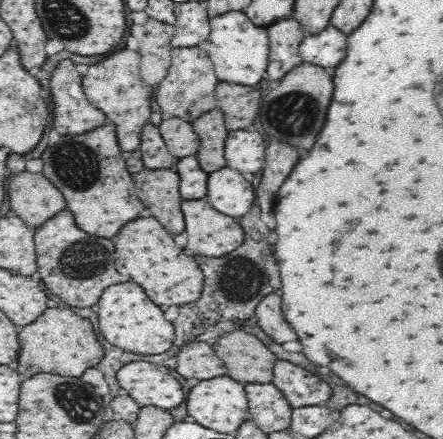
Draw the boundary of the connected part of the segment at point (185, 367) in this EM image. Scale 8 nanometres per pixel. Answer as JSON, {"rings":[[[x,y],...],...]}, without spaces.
{"rings":[[[205,342],[185,345],[176,355],[177,371],[187,379],[211,379],[225,375],[225,365],[213,351],[212,345]]]}

